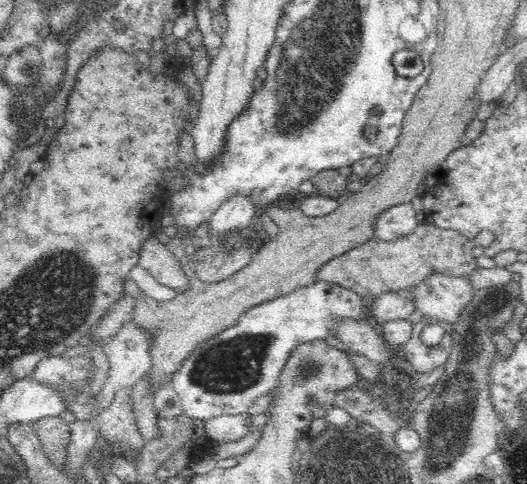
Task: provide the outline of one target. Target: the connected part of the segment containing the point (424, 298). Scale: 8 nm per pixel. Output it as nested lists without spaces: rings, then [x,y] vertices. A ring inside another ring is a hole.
[[[432,272],[405,294],[411,294],[416,310],[422,315],[452,324],[460,321],[460,313],[473,299],[474,291],[469,276]]]

